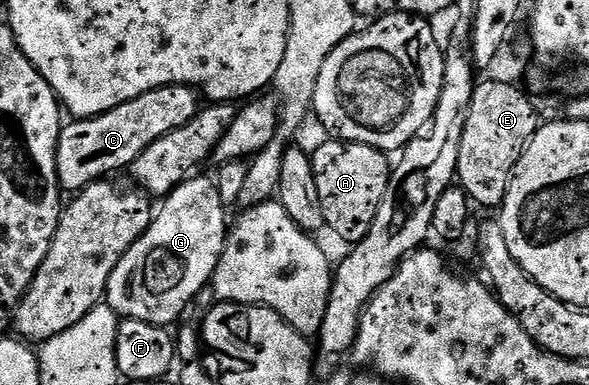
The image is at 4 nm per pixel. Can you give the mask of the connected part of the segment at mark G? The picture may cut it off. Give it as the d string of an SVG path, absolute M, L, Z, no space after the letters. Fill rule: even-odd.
M192 175L178 184L170 196L162 201L163 209L154 213L150 226L145 234L123 255L121 262L113 270L107 283L105 303L115 311L120 318L140 320L156 324L158 328L167 328L171 324L178 325L183 311L190 304L196 303L199 291L208 287L212 276L217 270L217 262L223 253L229 231L227 220L228 205L221 202L219 185L207 176Z

